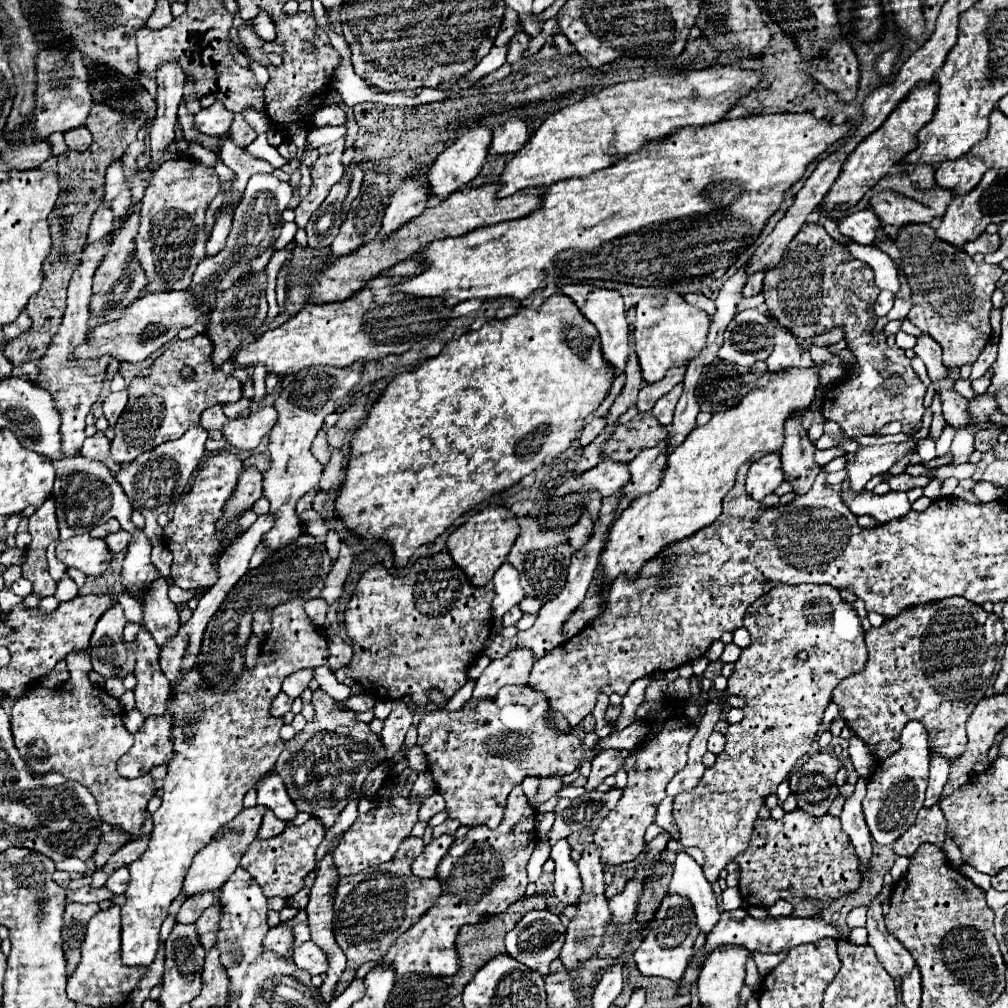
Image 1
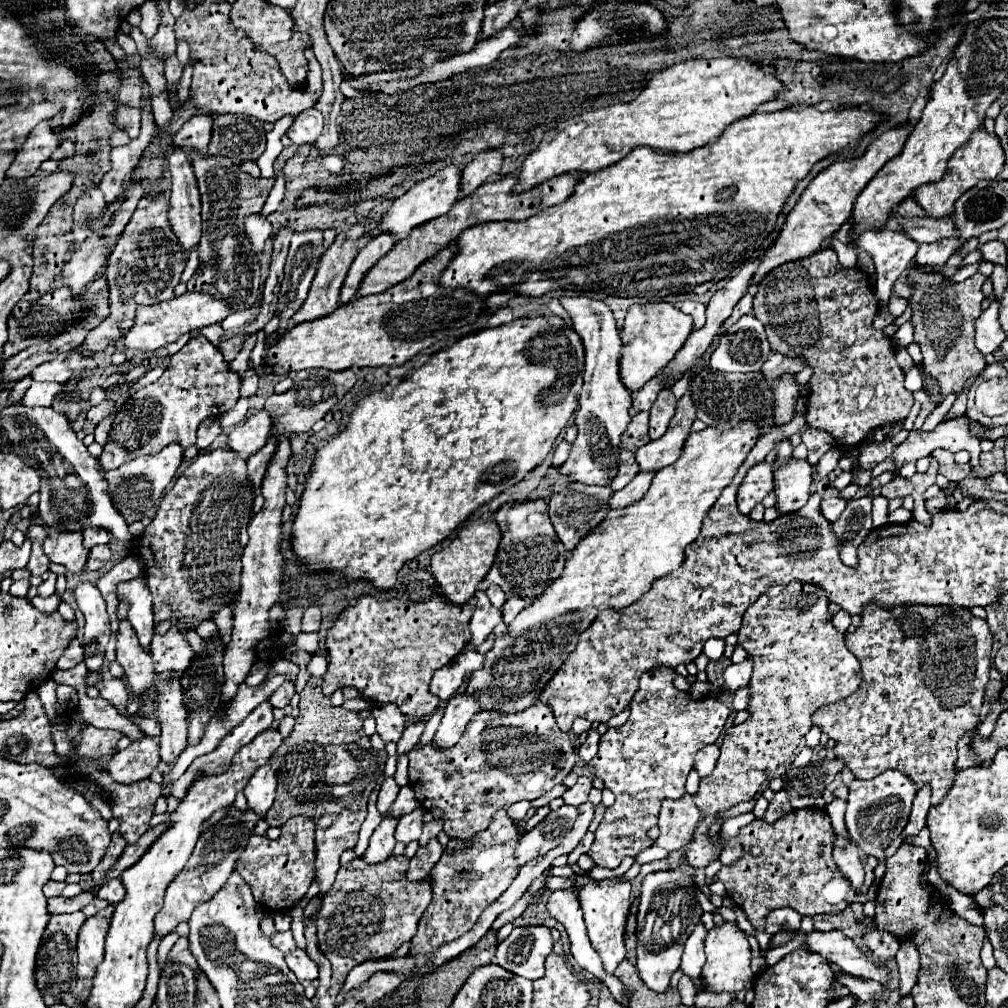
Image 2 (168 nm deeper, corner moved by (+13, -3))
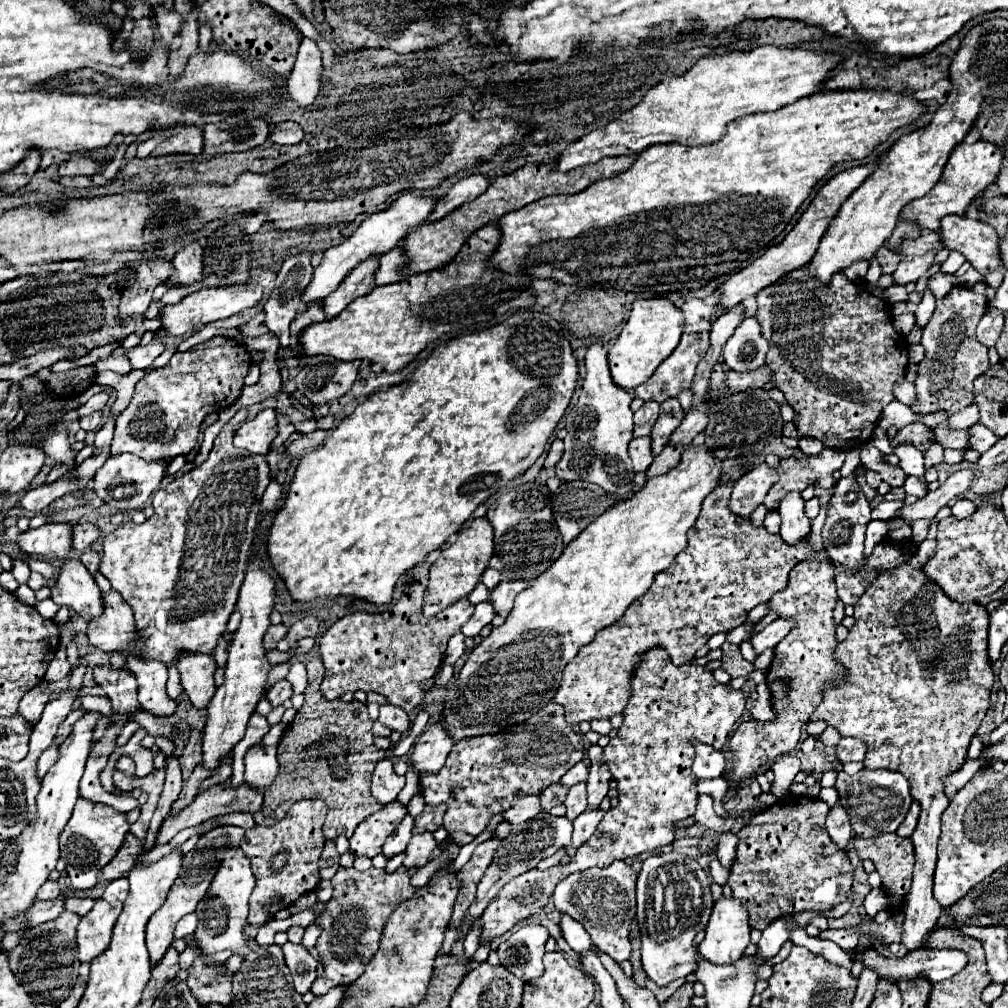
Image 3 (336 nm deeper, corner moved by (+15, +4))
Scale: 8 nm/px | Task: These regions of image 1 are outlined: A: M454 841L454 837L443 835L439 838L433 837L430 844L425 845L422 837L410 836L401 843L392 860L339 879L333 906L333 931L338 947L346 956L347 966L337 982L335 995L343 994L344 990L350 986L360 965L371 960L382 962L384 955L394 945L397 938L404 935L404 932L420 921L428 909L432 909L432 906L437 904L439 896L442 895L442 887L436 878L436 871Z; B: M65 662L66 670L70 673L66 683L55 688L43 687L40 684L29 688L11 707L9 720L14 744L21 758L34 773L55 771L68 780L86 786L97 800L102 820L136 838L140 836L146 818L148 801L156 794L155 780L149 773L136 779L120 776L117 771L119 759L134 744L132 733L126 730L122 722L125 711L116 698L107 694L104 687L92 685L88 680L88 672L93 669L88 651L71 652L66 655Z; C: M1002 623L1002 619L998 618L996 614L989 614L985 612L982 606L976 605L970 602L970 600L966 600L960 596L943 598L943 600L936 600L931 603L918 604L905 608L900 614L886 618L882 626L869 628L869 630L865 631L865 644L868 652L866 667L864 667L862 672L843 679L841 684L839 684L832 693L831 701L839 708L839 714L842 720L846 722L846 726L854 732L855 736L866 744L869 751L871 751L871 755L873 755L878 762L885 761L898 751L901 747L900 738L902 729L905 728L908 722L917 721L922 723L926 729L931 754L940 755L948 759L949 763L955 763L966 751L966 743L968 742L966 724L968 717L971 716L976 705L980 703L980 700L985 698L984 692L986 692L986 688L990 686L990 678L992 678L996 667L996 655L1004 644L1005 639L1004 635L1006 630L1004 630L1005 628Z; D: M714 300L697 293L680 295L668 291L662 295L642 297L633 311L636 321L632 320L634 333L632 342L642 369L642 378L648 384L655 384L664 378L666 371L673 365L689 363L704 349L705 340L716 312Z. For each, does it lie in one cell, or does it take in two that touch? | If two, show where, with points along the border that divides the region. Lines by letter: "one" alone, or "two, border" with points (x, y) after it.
A: two, border (425, 845), (411, 863), (410, 870), (420, 877), (435, 877)
B: one
C: one
D: two, border (683, 295), (689, 303), (699, 309), (703, 309), (710, 317)

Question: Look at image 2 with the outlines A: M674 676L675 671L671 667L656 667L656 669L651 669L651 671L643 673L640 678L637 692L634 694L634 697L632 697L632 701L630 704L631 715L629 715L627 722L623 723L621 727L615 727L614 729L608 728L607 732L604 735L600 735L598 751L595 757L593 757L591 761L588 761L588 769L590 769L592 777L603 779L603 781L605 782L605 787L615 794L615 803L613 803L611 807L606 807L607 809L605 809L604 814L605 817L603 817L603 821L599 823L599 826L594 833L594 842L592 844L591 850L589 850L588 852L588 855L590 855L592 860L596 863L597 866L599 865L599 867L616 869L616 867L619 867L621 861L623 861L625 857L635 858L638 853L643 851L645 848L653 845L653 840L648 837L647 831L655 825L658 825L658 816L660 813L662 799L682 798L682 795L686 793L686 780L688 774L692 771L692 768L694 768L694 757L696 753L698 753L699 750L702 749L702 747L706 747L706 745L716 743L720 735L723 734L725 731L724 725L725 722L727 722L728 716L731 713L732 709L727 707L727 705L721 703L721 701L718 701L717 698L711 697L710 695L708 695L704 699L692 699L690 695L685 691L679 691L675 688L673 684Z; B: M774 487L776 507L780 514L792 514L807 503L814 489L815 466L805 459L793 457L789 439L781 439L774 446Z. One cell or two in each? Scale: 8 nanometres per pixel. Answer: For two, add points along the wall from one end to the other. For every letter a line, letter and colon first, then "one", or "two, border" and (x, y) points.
A: one
B: one

